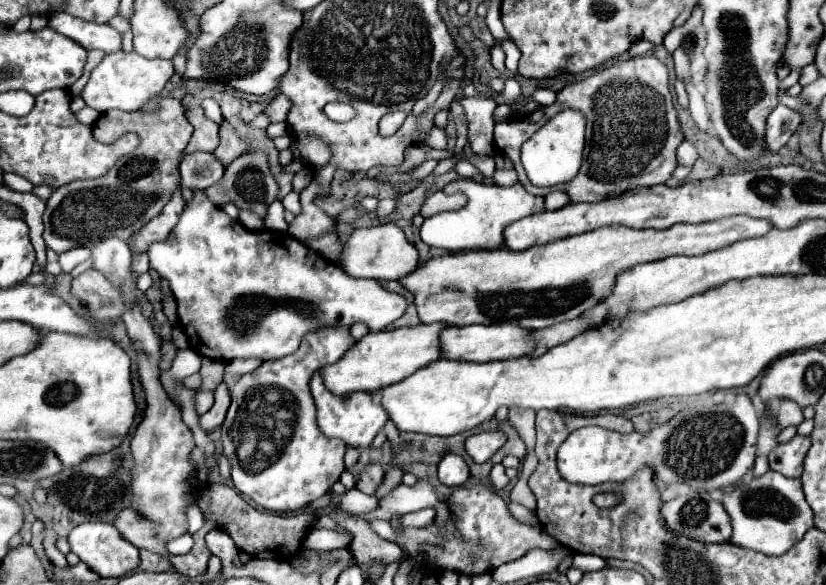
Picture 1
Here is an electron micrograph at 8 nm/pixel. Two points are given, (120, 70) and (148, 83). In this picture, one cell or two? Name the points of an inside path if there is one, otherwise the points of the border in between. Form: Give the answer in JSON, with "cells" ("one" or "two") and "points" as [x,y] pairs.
{"cells":"one","points":[[134,78]]}

